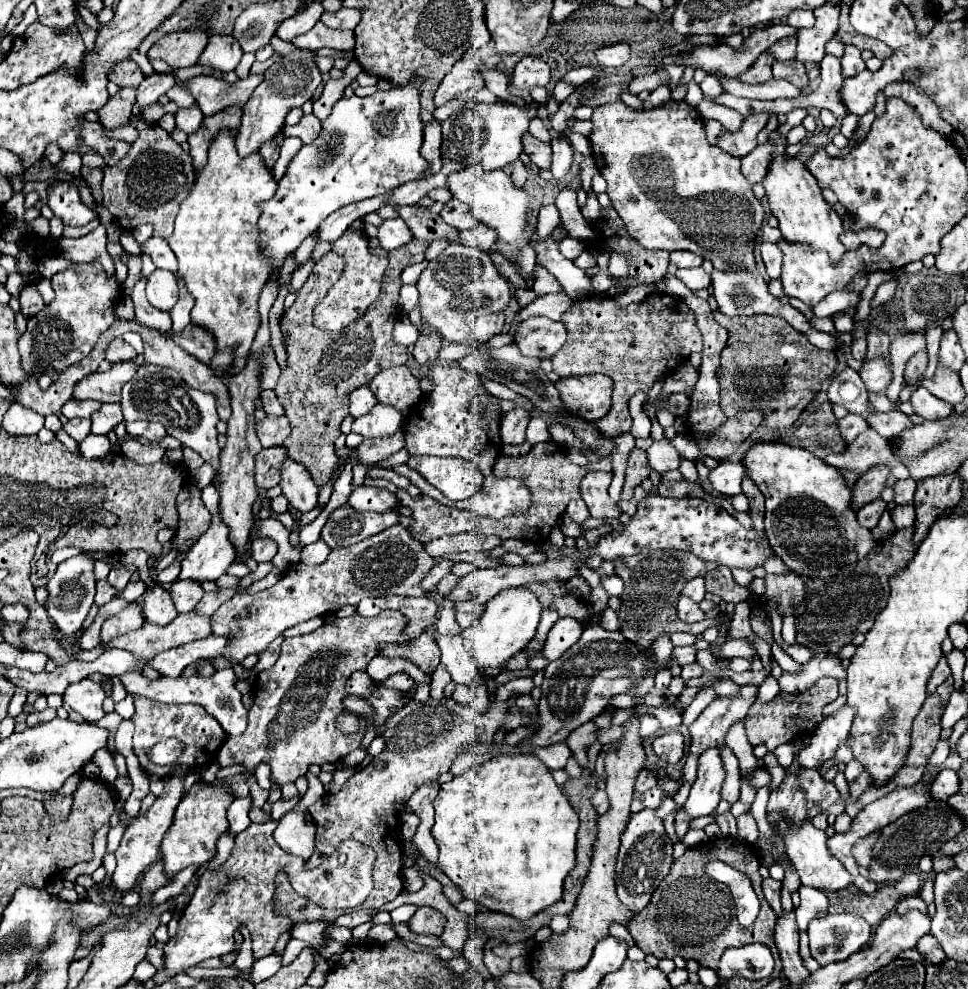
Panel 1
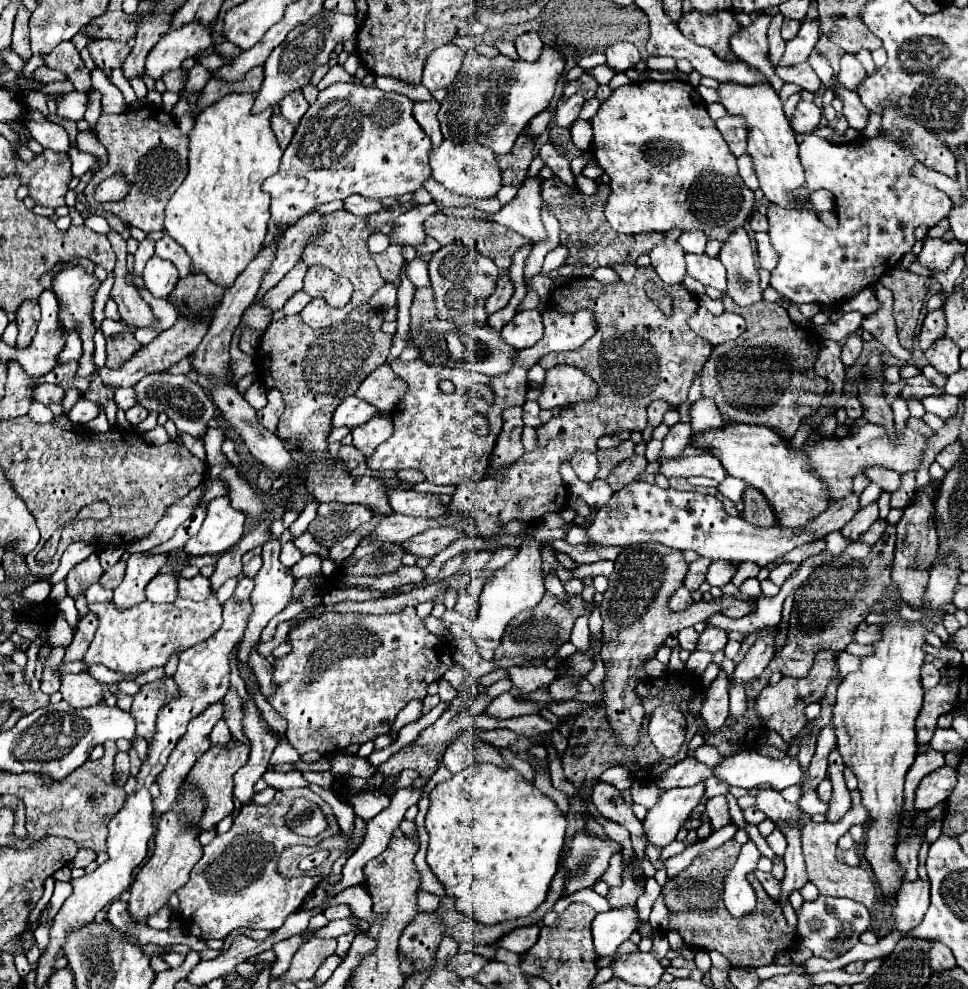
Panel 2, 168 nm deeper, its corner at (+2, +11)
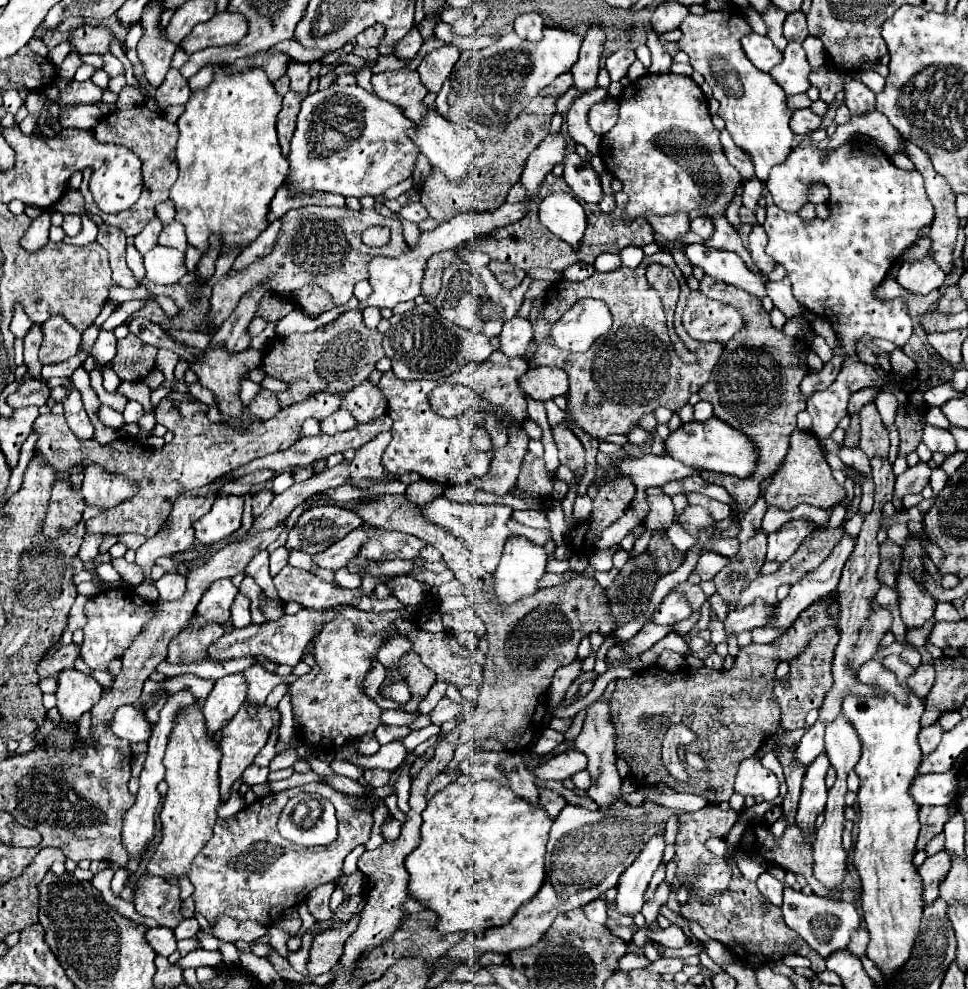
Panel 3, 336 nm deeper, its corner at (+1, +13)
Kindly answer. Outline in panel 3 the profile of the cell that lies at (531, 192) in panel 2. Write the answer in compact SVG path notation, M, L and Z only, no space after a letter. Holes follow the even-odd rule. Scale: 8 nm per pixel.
M561 132L549 134L527 158L523 176L521 176L521 184L525 186L527 192L531 192L531 198L537 194L543 178L553 170L555 164L559 164L565 156L565 136Z

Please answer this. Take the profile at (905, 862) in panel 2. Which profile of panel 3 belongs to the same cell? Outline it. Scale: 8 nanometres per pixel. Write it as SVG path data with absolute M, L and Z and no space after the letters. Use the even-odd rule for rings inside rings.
M923 806L919 810L921 832L917 840L917 850L925 848L925 844L943 830L947 820L949 820L949 806Z

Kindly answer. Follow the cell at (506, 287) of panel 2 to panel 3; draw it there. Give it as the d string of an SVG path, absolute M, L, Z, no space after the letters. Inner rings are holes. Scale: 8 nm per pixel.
M489 262L489 270L495 274L495 278L499 280L499 284L503 284L505 288L513 290L515 286L519 286L525 278L525 270L513 268L507 262Z

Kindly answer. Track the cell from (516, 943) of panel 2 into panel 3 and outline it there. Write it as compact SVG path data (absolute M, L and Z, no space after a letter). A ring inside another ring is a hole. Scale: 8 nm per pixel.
M567 804L551 826L545 854L545 882L541 890L535 894L533 900L523 904L513 914L509 924L487 930L485 936L475 942L473 958L477 960L485 952L509 954L515 948L529 948L531 944L537 944L557 914L581 908L613 888L623 870L627 870L631 862L635 862L647 840L663 832L663 826L667 824L671 814L673 812L667 808L655 808L653 812L647 812L643 804L627 804L623 810L595 812L585 810L583 806ZM585 830L591 836L585 836Z

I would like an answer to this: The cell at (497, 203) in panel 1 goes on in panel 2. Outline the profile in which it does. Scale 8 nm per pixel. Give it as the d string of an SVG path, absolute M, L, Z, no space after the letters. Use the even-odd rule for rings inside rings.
M442 142L430 154L432 178L440 182L446 190L468 196L468 198L494 198L502 188L502 172L496 162L496 154L486 146L462 146L452 142Z

